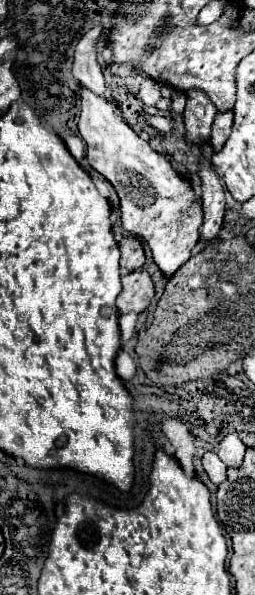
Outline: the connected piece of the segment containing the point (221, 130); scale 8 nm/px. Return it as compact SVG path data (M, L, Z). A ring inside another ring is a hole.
M219 111L215 115L213 127L211 127L211 143L213 143L215 151L219 151L223 147L223 141L229 137L231 125L233 125L233 113L231 111Z

